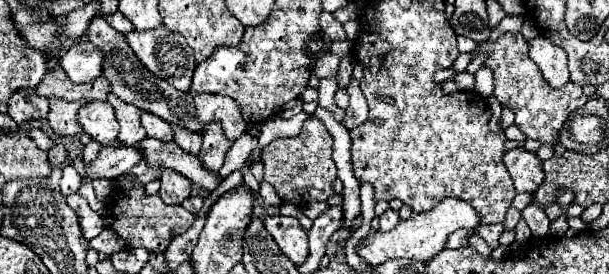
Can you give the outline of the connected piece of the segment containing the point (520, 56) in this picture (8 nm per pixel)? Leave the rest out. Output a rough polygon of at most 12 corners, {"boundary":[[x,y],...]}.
{"boundary":[[521,33],[481,43],[499,103],[525,137],[557,143],[587,103],[581,85],[543,79]]}

